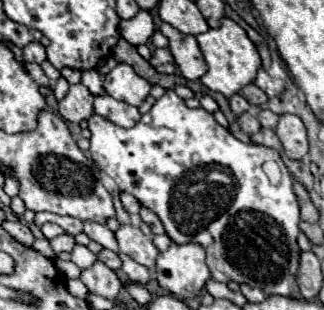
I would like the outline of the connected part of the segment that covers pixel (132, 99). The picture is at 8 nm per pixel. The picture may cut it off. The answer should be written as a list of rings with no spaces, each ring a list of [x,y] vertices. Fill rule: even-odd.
[[[118,64],[110,74],[104,76],[104,92],[130,106],[140,106],[150,90],[150,82],[140,78],[128,64]]]

